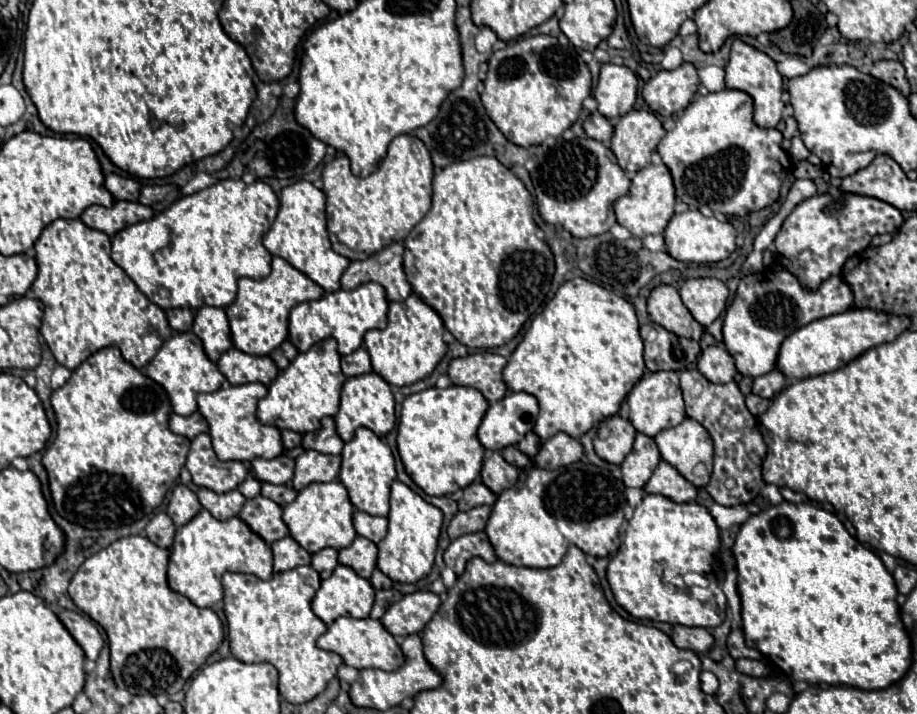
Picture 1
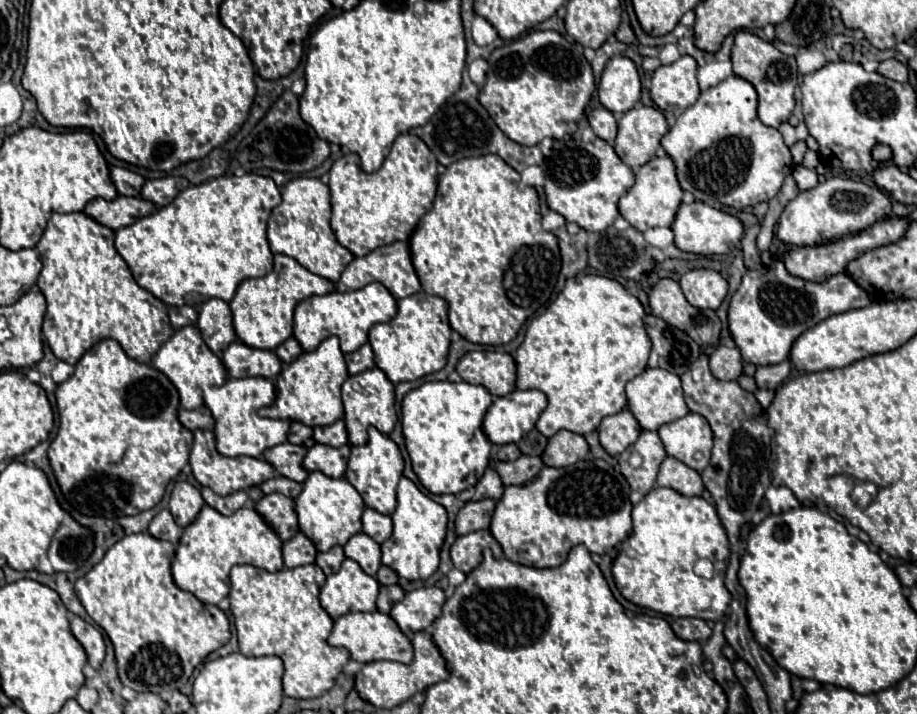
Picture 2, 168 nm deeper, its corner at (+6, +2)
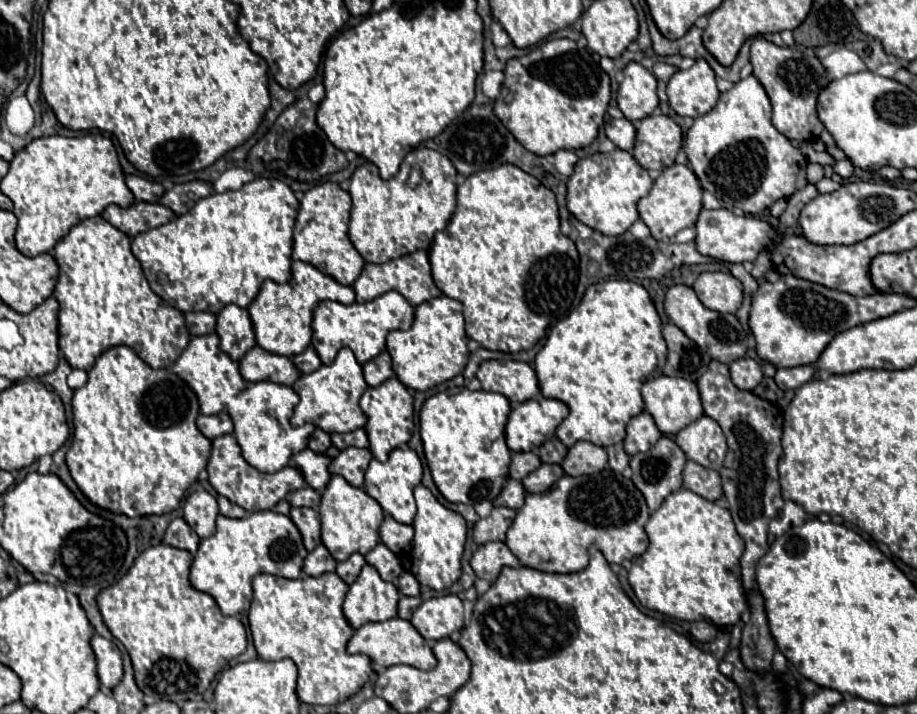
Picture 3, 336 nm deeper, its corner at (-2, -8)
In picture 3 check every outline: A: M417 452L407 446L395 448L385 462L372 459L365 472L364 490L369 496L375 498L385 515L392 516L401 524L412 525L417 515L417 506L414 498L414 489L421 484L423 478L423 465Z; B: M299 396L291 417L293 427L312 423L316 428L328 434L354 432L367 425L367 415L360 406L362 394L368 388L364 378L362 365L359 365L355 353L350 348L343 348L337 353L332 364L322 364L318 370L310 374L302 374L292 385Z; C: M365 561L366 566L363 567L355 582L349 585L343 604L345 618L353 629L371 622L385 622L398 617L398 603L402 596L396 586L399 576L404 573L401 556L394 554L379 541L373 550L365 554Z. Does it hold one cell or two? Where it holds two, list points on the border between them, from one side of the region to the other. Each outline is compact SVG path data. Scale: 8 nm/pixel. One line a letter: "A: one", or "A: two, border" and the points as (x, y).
A: one
B: one
C: two, border (367, 564), (372, 565), (383, 579), (395, 583)

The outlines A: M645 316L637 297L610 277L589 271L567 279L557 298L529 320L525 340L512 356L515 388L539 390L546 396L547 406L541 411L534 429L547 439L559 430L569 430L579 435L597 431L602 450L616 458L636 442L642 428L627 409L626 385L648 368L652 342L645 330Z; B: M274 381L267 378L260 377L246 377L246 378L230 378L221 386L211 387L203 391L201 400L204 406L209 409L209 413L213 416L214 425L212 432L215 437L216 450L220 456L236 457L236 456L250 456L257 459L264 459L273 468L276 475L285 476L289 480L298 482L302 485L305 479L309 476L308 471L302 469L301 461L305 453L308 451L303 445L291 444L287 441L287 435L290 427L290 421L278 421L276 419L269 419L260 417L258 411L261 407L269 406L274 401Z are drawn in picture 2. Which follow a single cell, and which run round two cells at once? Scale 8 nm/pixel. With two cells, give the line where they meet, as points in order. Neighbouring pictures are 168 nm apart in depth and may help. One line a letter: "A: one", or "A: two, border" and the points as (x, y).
A: two, border (626, 407), (606, 416), (598, 424), (596, 430)
B: two, border (286, 441), (269, 447), (261, 455), (262, 458)

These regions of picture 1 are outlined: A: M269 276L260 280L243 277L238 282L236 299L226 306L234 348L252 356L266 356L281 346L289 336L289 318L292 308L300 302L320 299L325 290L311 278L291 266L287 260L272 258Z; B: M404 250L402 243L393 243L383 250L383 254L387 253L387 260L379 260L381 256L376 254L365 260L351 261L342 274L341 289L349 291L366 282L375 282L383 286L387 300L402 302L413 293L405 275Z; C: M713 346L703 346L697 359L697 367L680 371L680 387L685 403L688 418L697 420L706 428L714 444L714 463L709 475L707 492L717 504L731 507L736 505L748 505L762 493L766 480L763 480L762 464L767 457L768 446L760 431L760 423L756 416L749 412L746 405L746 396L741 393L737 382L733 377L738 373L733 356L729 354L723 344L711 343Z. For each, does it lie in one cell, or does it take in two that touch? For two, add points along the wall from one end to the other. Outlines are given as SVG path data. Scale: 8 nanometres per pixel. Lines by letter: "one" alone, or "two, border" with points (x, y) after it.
A: one
B: one
C: two, border (695, 368), (713, 382), (723, 383), (729, 380), (732, 381)

